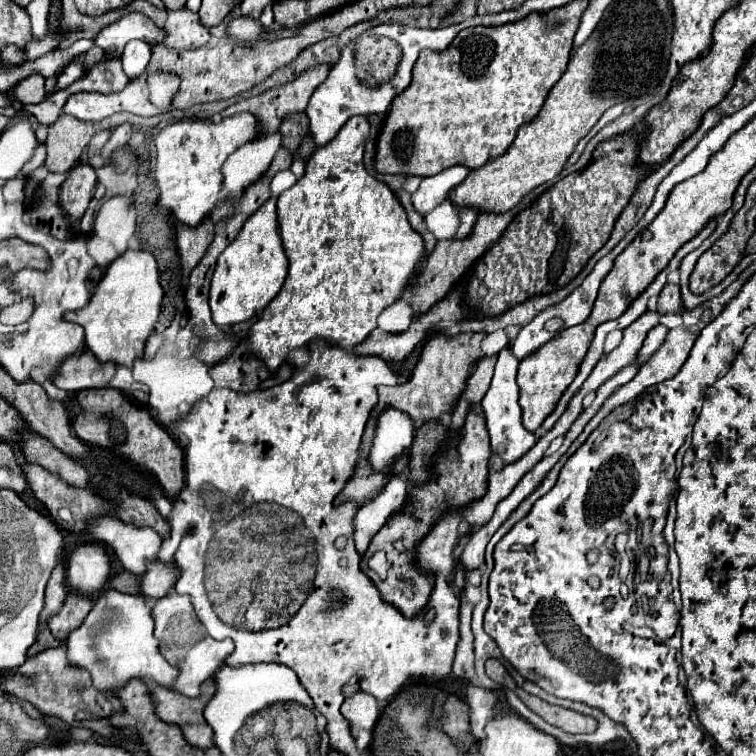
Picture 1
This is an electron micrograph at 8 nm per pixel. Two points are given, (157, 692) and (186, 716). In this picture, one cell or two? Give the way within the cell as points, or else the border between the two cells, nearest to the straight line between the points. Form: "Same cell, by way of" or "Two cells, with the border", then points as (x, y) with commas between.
Same cell, by way of (174, 704)

